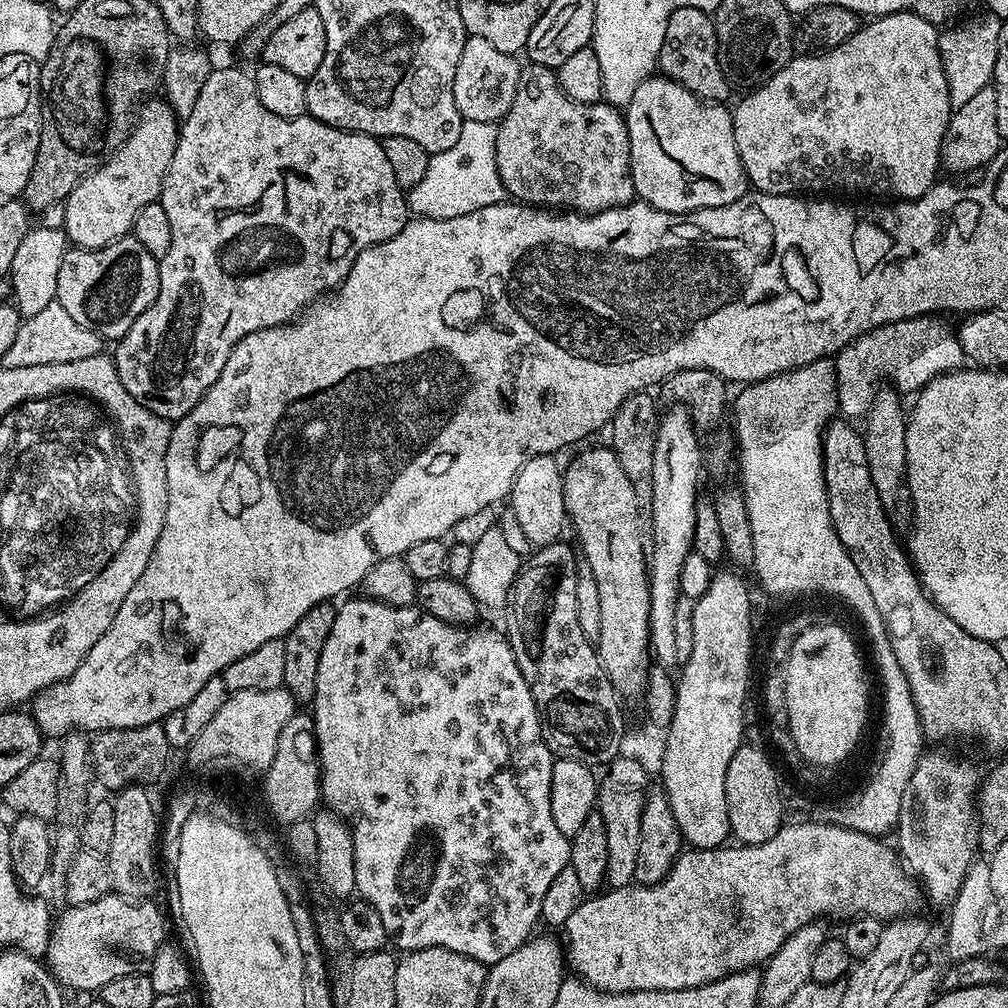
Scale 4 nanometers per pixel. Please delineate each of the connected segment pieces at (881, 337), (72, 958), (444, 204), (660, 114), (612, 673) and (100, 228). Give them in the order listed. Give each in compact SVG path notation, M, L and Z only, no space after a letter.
M933 314L927 320L898 324L896 327L887 324L862 334L857 340L851 340L844 349L837 352L834 359L839 411L848 418L867 417L868 406L872 403L878 385L887 381L888 377L895 377L905 388L922 389L935 376L965 367L966 357L960 339L956 336L953 325L948 325L944 320L947 319Z
M109 894L94 902L72 904L64 913L55 917L52 926L52 937L48 940L46 964L53 976L65 989L77 988L80 992L99 993L106 982L114 982L114 978L122 978L122 974L144 972L152 967L154 954L166 942L164 936L164 916L147 899L129 898Z
M465 120L462 134L458 134L458 142L454 142L450 150L442 150L429 155L426 174L422 182L418 182L418 186L409 188L406 192L406 199L413 217L425 216L435 220L458 218L462 214L470 214L470 210L482 210L482 206L505 203L504 183L500 181L500 175L496 169L496 129L496 124Z
M653 74L634 90L634 98L623 109L626 130L630 138L632 191L643 203L663 212L687 214L703 208L730 206L749 191L748 176L744 173L738 142L734 142L732 113L720 102L700 100L690 90L663 74Z
M611 447L588 448L580 452L563 469L564 473L564 505L568 511L570 528L576 531L576 540L580 543L579 551L582 560L590 564L594 579L598 584L601 599L600 636L594 640L598 649L600 665L612 680L612 687L625 697L643 697L644 687L650 671L650 590L648 589L648 566L646 559L646 532L640 529L642 517L638 510L638 498L634 498L634 486L630 486L630 478L626 478L626 470L622 470L622 462L618 462Z
M152 98L141 103L132 125L132 132L126 138L124 145L117 152L112 153L96 171L82 177L78 186L74 186L74 190L70 190L70 194L63 197L65 218L62 232L72 239L71 243L75 247L101 248L131 233L134 218L138 218L138 210L142 210L142 206L150 206L159 201L166 170L170 170L170 158L174 158L174 150L179 137L178 117L168 105L167 100Z

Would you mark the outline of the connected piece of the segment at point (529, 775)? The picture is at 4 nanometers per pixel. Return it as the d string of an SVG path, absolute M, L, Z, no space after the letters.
M359 598L360 600L345 599L337 607L334 626L330 626L330 638L326 638L326 646L322 646L322 658L318 662L318 686L316 687L316 697L310 702L310 715L314 722L316 731L316 755L320 757L320 794L323 803L331 811L344 817L348 824L348 829L352 831L352 841L354 842L354 878L356 879L356 892L363 899L369 900L378 910L378 915L382 918L382 926L386 926L391 943L397 944L404 952L413 952L423 948L445 948L454 950L458 954L466 954L474 958L480 964L491 966L502 962L506 954L514 954L518 946L522 946L533 935L535 924L541 923L540 911L542 910L542 898L546 894L546 889L550 882L554 882L554 877L569 867L571 858L571 846L569 837L558 830L554 823L554 814L550 814L550 774L552 773L553 755L546 746L542 738L540 729L540 715L536 709L536 703L532 697L532 685L522 678L522 670L518 670L518 662L514 658L514 650L508 645L507 635L503 631L495 632L492 628L480 628L481 626L457 626L447 624L438 618L434 618L428 612L420 611L419 607L395 608L389 604L381 604L378 600Z

